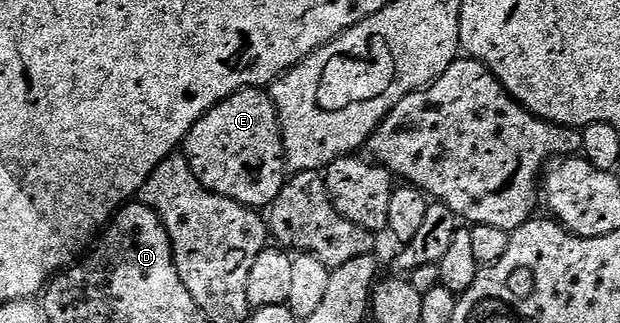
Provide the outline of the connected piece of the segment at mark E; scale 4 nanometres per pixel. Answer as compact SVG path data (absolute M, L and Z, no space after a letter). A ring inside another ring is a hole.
M264 89L240 90L211 108L191 128L183 143L183 157L189 161L191 172L212 194L227 196L250 208L267 208L279 196L287 181L285 145L281 125L272 97Z

